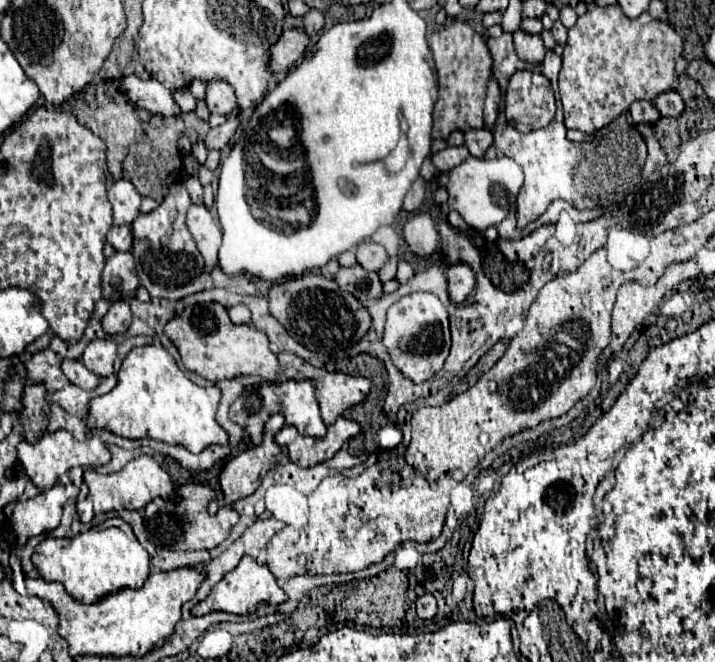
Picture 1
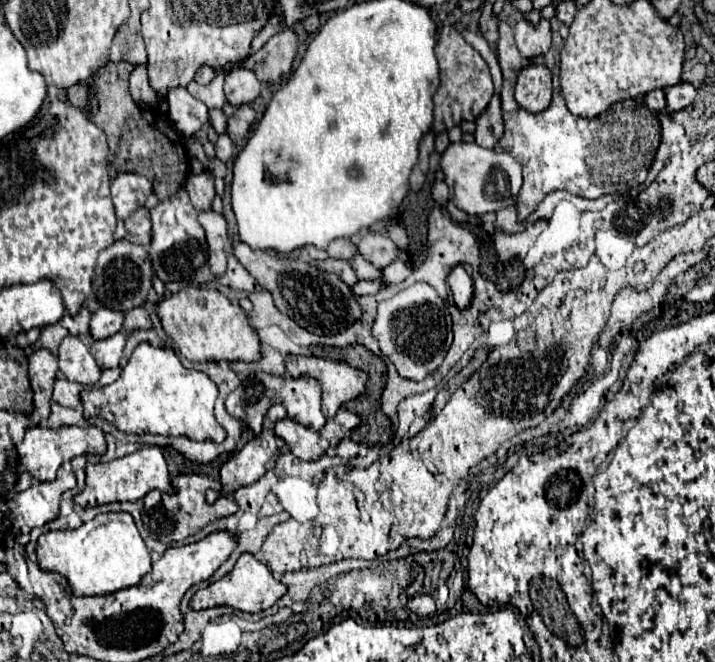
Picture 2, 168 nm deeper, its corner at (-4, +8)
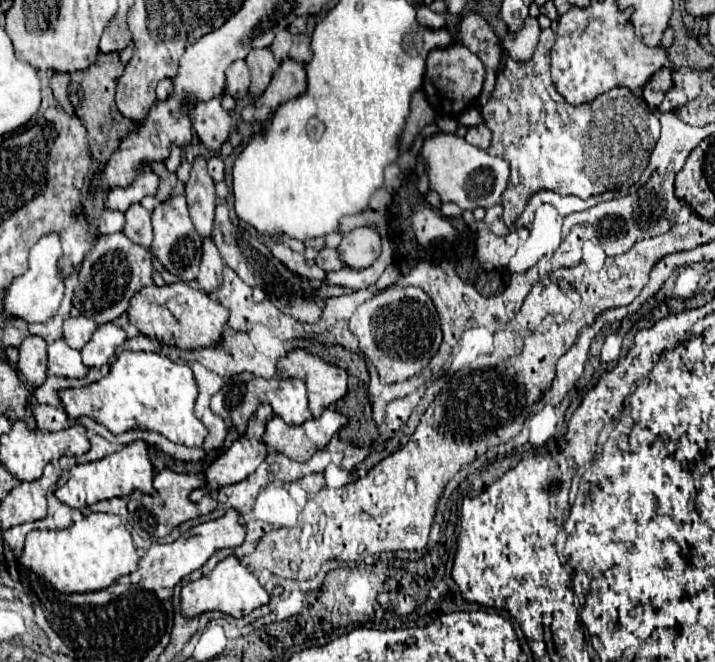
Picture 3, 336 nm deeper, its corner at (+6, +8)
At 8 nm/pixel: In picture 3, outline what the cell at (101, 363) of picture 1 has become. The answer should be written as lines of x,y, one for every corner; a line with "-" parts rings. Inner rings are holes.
104,323
98,327
90,343
82,347
82,361
86,367
102,367
110,361
116,349
126,341
126,333
114,323

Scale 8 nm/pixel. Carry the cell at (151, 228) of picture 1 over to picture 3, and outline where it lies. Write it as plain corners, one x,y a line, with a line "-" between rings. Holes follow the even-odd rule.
176,195
164,203
158,203
152,211
152,227
154,227
154,243
150,247
152,255
164,265
166,271
178,275
182,281
194,281
198,275
198,265
200,265
202,237
198,235
198,231
194,229
190,221
184,195
-
172,253
174,253
174,263
172,263

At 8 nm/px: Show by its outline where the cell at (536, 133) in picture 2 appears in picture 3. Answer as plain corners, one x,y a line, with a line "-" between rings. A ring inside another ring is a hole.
544,29
536,53
530,61
522,63
506,57
504,69
498,73
496,79
496,89
488,103
482,107
484,123
492,131
492,143
488,147
488,153
504,157
510,163
512,171
512,185
502,193
504,223
508,227
512,227
512,223
520,217
528,199
542,189
550,189
560,195
576,195
580,199
588,199
590,195
614,191
620,187
622,191
626,191
640,179
642,171
646,169
660,131
660,123
648,109
648,103
642,97
636,97
630,89
612,89
608,93
602,93
602,97
594,103
570,107
558,95
550,79
550,49
554,41
554,31

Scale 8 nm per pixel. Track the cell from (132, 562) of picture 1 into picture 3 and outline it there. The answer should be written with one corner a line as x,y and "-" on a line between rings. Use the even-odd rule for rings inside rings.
90,513
82,521
54,531
33,530
26,537
20,563
54,585
64,595
90,593
110,587
122,575
130,575
138,567
132,535
118,515

